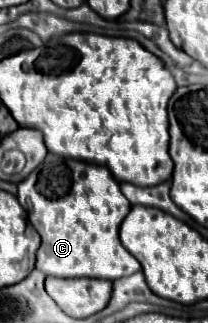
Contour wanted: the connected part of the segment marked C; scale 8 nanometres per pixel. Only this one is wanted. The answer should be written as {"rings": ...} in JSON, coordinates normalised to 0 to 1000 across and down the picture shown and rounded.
{"rings":[[[236,474],[82,579],[82,616],[130,653],[130,678],[197,728],[168,827],[216,851],[543,870],[678,833],[668,808],[572,746],[572,690],[630,635],[524,523]]]}

